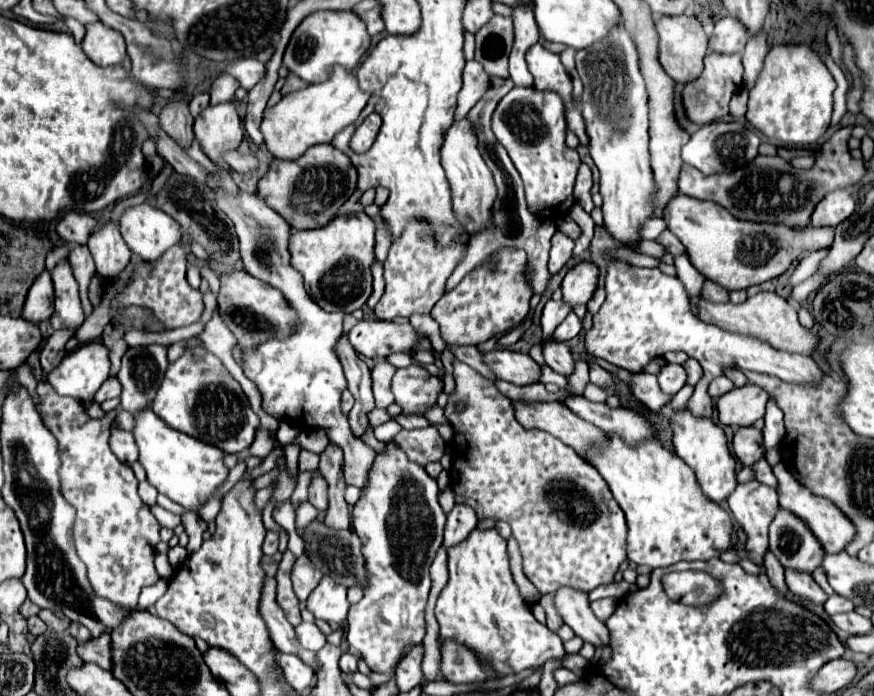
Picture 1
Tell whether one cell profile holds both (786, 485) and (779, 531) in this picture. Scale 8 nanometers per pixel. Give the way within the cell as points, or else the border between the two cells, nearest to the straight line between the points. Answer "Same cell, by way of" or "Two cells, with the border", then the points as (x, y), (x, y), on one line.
Two cells, with the border (780, 508), (798, 517), (798, 520), (801, 520), (802, 524), (809, 528), (810, 532), (819, 540), (824, 552)

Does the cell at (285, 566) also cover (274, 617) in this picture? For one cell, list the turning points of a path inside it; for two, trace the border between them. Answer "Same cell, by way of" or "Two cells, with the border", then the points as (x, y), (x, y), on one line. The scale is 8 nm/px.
Two cells, with the border (276, 577), (277, 603), (279, 604), (279, 607), (285, 612), (285, 617), (287, 617), (289, 623), (291, 623), (291, 625), (294, 626)

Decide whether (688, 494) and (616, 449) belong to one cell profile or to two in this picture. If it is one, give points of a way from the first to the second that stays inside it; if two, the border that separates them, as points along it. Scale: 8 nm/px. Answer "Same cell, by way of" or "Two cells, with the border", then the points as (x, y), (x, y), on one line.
Same cell, by way of (670, 494)

